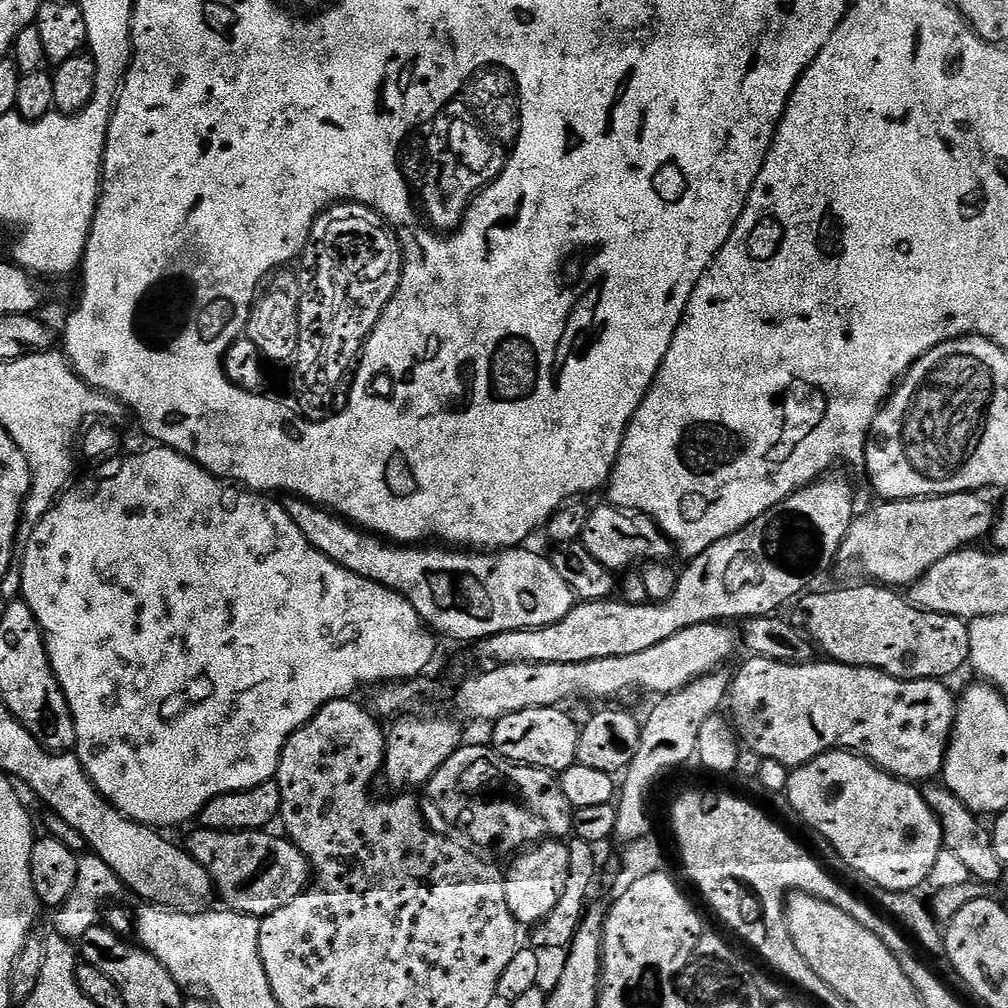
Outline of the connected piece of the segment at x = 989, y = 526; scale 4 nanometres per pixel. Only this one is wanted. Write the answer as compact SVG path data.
M955 492L954 494L950 494L949 496L926 496L918 500L886 500L883 502L876 502L876 505L873 506L872 509L869 510L869 512L861 511L859 515L853 519L852 525L850 526L850 530L846 534L846 538L842 542L842 546L838 550L836 554L836 560L834 563L835 571L840 571L842 575L844 576L860 576L856 578L863 578L865 581L868 582L875 582L881 586L900 586L896 584L904 584L903 586L911 586L916 583L917 580L920 580L922 578L922 574L926 574L926 570L930 570L930 566L934 566L934 562L942 562L942 558L946 558L948 555L950 555L951 552L956 552L959 548L967 548L969 546L975 545L977 542L980 542L980 539L987 537L989 533L991 533L995 523L996 523L996 513L997 509L994 507L994 504L991 504L988 500L983 500L983 495L974 493L974 492Z

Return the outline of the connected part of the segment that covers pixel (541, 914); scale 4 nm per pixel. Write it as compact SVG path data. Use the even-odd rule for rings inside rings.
M541 840L539 844L524 849L512 862L513 864L506 868L504 881L506 906L510 906L510 914L514 914L517 924L540 924L550 914L550 910L558 906L558 901L562 899L562 890L566 890L566 878L570 870L568 845L560 840Z

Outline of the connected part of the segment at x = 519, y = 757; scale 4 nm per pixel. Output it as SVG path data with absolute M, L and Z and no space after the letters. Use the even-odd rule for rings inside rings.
M563 707L531 708L506 714L491 725L491 747L506 760L514 764L526 764L530 768L542 768L546 772L559 774L576 763L578 738L581 725L572 721L572 716Z

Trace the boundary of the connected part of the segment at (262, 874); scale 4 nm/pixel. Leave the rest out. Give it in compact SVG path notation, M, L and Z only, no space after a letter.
M200 828L189 838L188 844L186 843L186 850L196 859L198 866L202 866L206 870L206 874L210 874L215 895L217 897L221 896L228 903L225 905L233 912L241 912L247 916L259 916L261 918L269 916L270 914L274 914L274 910L282 910L282 906L286 906L286 902L294 902L294 898L298 898L298 894L302 894L310 883L308 860L302 854L302 850L298 850L298 846L283 835L280 835L281 837L271 836L270 833L271 831L268 830L257 830L254 832L215 832L209 828Z

